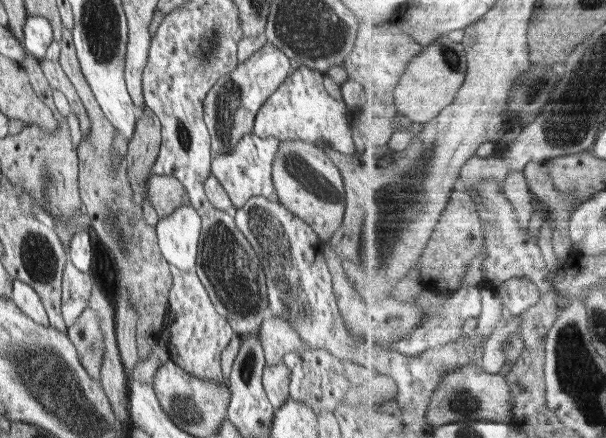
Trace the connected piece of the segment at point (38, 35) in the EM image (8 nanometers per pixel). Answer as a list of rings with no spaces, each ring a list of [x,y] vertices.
[[[28,16],[23,27],[24,48],[39,61],[45,57],[49,45],[54,41],[51,23],[41,16]]]

